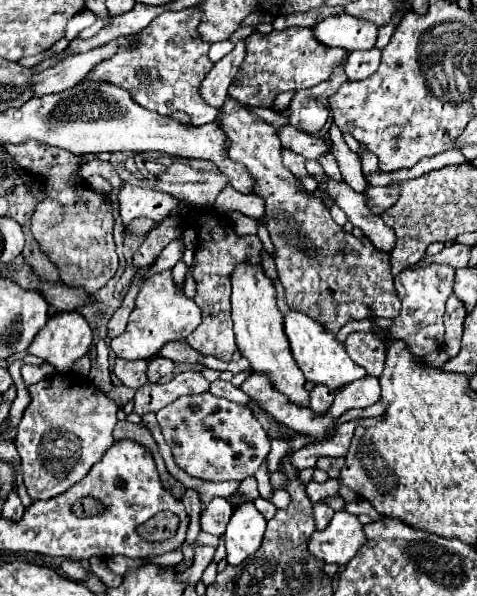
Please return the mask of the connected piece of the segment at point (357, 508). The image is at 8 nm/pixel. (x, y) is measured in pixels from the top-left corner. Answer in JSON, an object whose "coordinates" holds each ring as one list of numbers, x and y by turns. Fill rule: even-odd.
{"coordinates":[[366,500,364,501,351,501,345,503,345,511,355,516,359,516,361,514,369,515,373,521,378,521,380,519,384,519,386,517,380,515,374,507]]}

